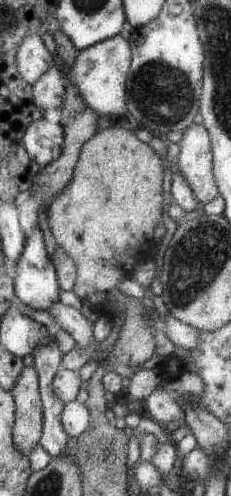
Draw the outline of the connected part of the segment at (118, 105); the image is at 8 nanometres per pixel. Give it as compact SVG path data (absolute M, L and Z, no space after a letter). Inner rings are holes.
M117 34L112 35L112 37L108 37L99 43L94 43L94 45L86 47L86 49L82 49L82 51L78 51L76 59L74 59L74 63L72 63L70 67L66 67L66 65L62 63L62 59L58 59L57 56L53 57L53 63L56 63L58 71L62 73L62 76L66 81L66 86L67 81L70 81L70 83L76 87L76 91L82 95L84 103L86 103L94 113L98 116L122 115L122 113L126 111L126 93L124 93L124 83L126 82L126 73L130 66L130 57L130 47L127 41Z

